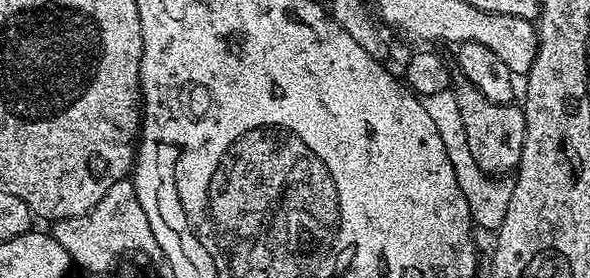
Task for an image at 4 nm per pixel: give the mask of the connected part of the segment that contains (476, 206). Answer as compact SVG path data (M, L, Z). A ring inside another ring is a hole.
M449 89L439 94L426 96L421 98L421 102L424 111L431 116L432 123L435 124L436 131L440 134L440 139L444 142L444 149L448 154L448 159L451 160L453 174L456 175L460 191L464 192L464 197L468 200L471 220L481 230L484 228L490 233L497 231L508 213L513 180L508 177L493 177L485 174L472 159L467 135L464 133L464 123L461 122L460 107L457 106L453 90Z

